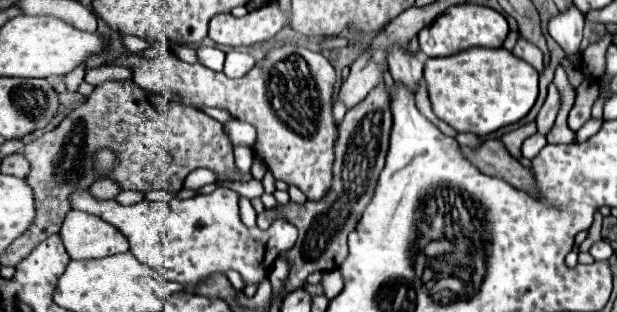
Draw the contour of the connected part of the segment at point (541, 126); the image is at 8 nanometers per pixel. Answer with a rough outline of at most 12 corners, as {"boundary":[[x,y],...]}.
{"boundary":[[549,86],[547,100],[537,114],[537,132],[547,134],[559,110],[559,92]]}

